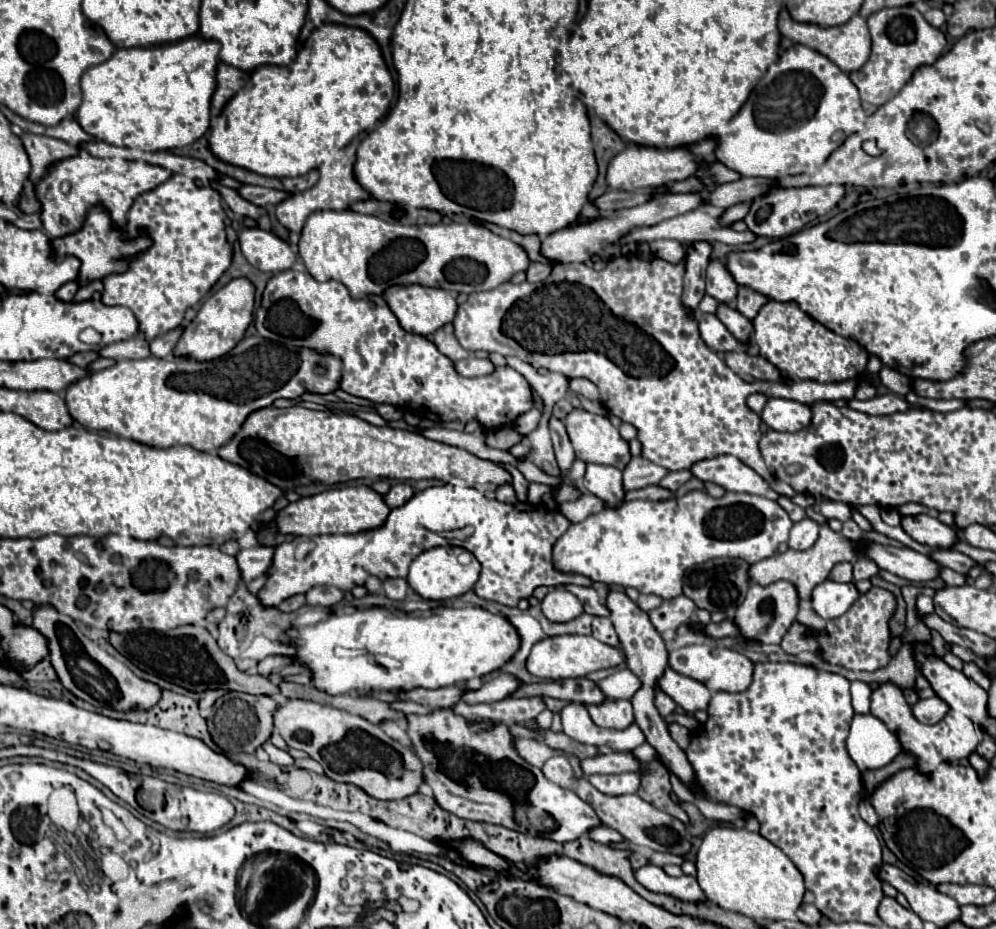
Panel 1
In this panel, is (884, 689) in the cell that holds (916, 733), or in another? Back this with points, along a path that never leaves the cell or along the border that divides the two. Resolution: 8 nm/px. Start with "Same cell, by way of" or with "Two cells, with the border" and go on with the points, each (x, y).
Same cell, by way of (900, 721), (890, 702)

